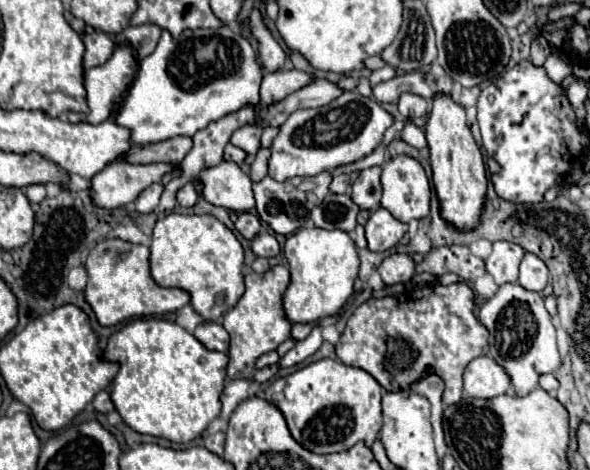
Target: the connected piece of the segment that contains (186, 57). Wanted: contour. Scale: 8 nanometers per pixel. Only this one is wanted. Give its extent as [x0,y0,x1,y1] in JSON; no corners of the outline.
[115,25,265,145]

